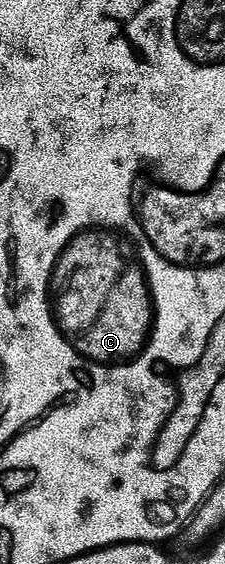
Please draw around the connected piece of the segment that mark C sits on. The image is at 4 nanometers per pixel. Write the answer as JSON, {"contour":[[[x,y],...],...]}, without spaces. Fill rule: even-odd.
{"contour":[[[85,225],[57,249],[49,281],[45,281],[45,309],[49,309],[49,321],[53,321],[57,337],[73,349],[81,369],[133,369],[141,357],[147,356],[147,347],[157,341],[155,330],[163,327],[163,303],[151,292],[144,257],[141,241],[121,225]]]}

